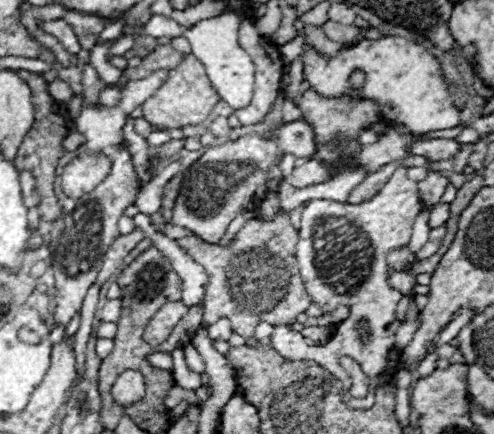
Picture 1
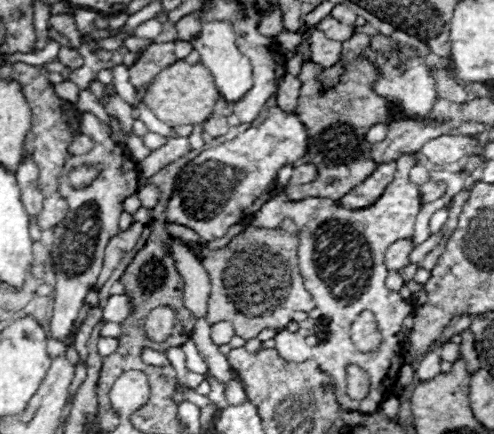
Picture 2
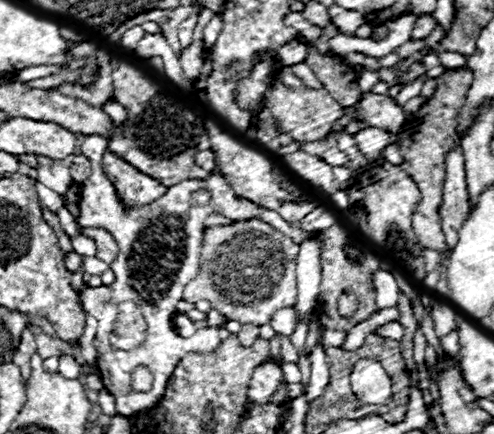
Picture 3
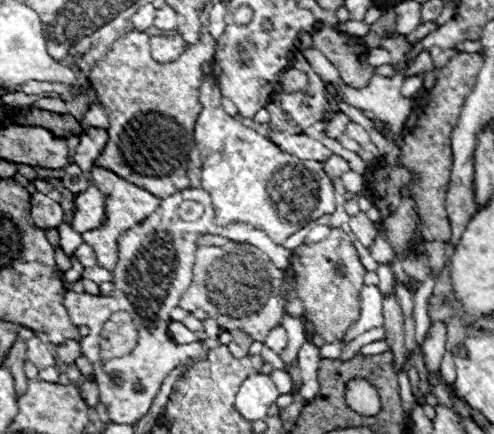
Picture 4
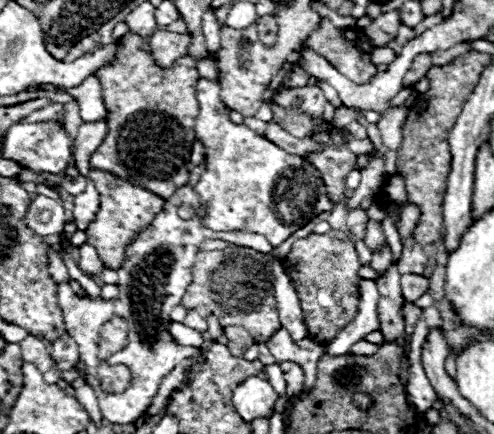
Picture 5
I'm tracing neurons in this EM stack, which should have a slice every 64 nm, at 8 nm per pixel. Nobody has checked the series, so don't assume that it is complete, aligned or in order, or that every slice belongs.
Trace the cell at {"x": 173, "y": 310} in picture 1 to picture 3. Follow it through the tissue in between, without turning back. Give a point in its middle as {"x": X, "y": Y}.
{"x": 348, "y": 303}

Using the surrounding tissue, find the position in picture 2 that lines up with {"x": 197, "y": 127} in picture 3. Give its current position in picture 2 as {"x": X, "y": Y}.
{"x": 309, "y": 146}

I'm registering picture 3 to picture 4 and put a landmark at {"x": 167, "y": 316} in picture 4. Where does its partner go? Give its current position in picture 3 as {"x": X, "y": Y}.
{"x": 172, "y": 308}

